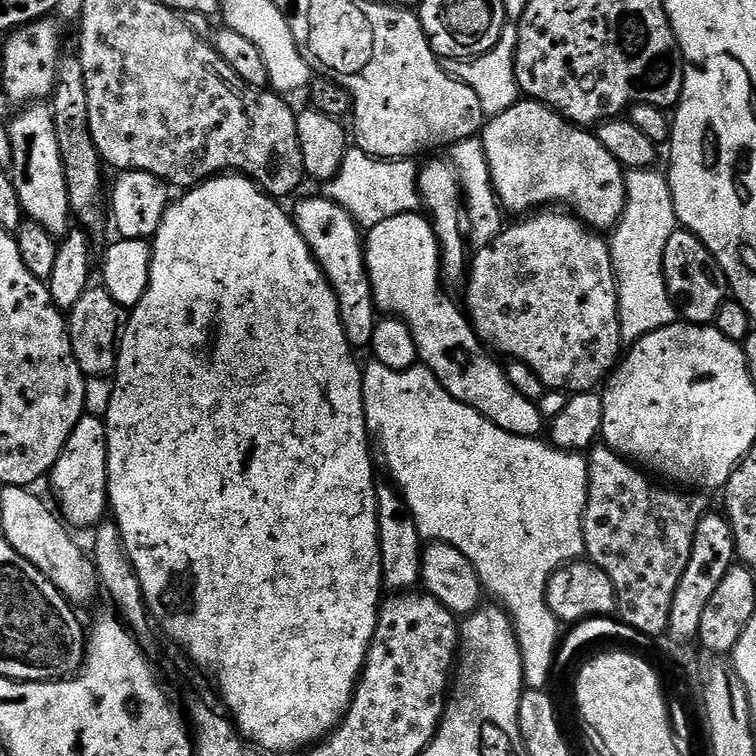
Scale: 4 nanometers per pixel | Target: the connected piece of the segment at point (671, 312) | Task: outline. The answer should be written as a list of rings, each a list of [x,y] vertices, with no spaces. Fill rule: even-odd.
[[[655,167],[631,169],[625,175],[626,202],[624,212],[616,227],[611,229],[608,249],[612,255],[612,269],[616,275],[616,293],[620,307],[620,338],[624,342],[635,342],[654,330],[677,323],[676,303],[670,298],[664,277],[664,255],[666,242],[678,231],[678,221],[674,210],[674,198],[670,194],[667,175],[656,172]]]

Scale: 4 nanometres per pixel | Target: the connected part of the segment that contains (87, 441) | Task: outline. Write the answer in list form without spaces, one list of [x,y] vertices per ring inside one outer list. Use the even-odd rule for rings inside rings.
[[[91,414],[80,417],[74,426],[58,462],[52,468],[50,481],[56,495],[59,515],[65,524],[76,528],[95,529],[105,519],[108,506],[108,426]]]

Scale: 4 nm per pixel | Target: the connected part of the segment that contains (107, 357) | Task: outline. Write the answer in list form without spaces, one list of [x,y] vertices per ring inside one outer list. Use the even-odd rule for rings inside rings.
[[[90,286],[84,291],[82,298],[74,302],[66,316],[68,337],[74,350],[74,358],[85,377],[111,377],[115,373],[116,357],[120,355],[120,338],[129,315],[129,309],[118,306],[118,302],[114,302],[114,298],[110,298],[110,294],[102,286]]]

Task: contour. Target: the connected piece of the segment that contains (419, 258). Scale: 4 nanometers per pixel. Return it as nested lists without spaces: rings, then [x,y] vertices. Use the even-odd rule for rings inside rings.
[[[400,212],[396,216],[385,216],[382,222],[367,229],[364,265],[377,309],[408,327],[414,336],[414,346],[418,346],[419,363],[431,370],[454,399],[478,410],[478,414],[494,422],[494,426],[510,434],[539,437],[543,428],[545,431],[546,421],[536,401],[514,390],[514,382],[510,382],[505,365],[499,364],[501,361],[476,335],[461,305],[457,301],[456,305],[444,293],[440,285],[440,242],[423,215]]]

